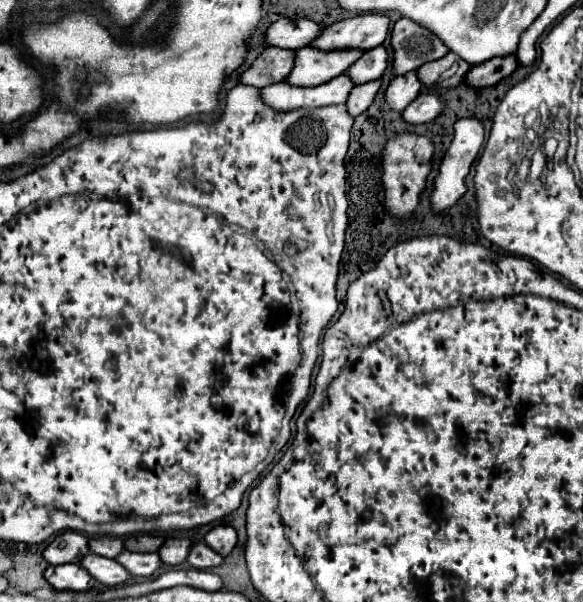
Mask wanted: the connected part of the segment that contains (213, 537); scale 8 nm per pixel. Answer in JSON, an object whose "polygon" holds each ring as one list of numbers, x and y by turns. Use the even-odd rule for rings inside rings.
{"polygon":[[218,525,214,527,212,531,206,533,206,543,222,557,228,557,232,553,232,549,236,547,236,541,238,541,238,535,236,531,230,527,230,525]]}

